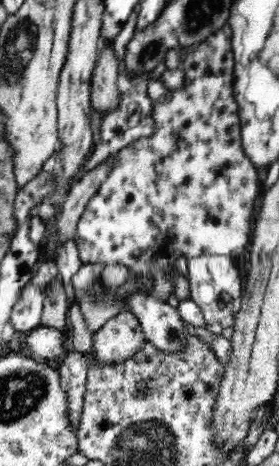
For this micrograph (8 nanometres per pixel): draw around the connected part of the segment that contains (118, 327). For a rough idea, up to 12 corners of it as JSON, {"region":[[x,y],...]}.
{"region":[[126,309],[93,332],[91,362],[121,364],[146,344]]}

